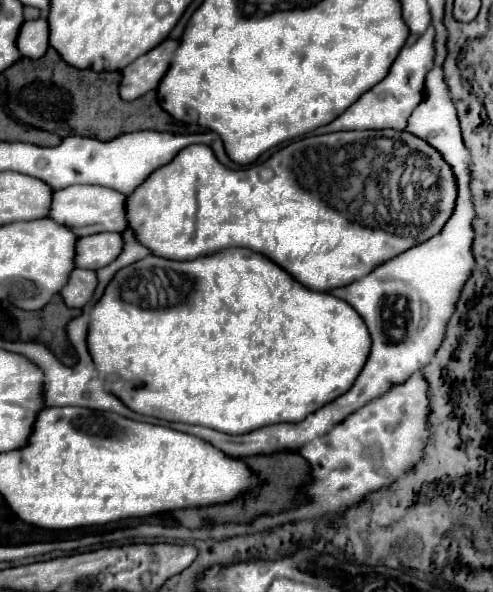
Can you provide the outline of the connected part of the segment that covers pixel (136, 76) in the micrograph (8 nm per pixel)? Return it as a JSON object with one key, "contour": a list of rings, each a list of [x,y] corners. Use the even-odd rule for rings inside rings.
{"contour":[[[166,39],[156,49],[138,57],[132,65],[124,67],[120,81],[120,97],[134,101],[148,91],[154,91],[170,67],[170,61],[178,49],[178,41]]]}

